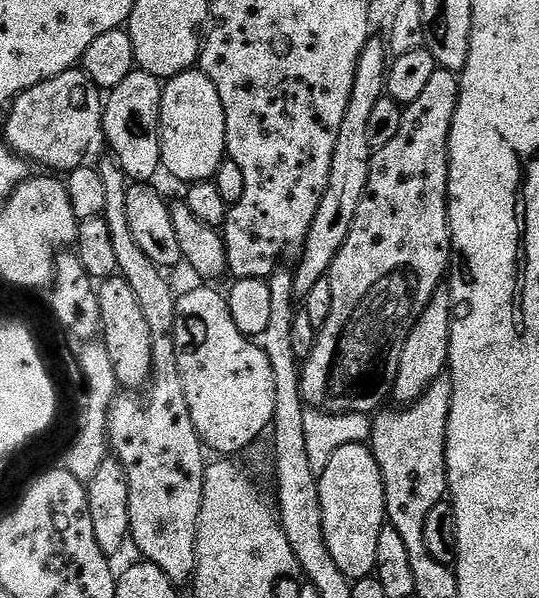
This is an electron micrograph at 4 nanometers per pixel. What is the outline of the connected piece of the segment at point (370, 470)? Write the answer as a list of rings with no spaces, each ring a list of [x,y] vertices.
[[[344,441],[324,464],[318,480],[325,544],[333,564],[349,580],[372,577],[377,560],[377,540],[381,540],[387,522],[387,501],[383,477],[370,445]]]

